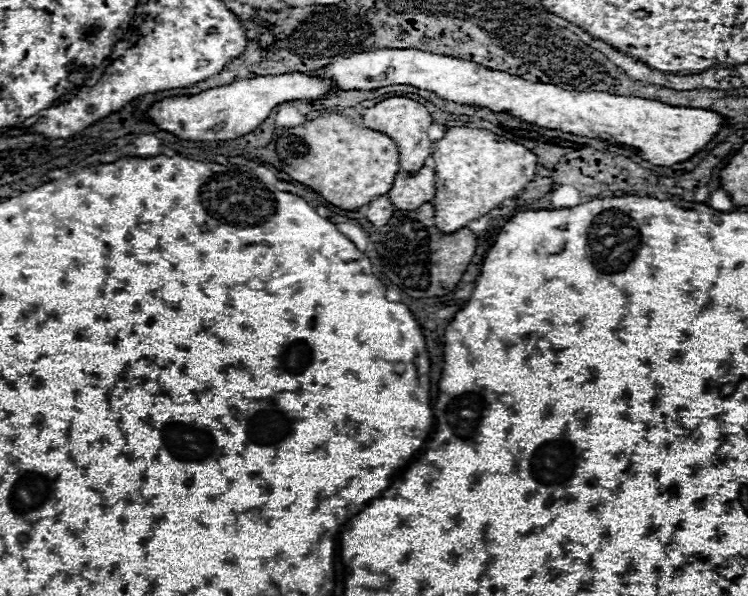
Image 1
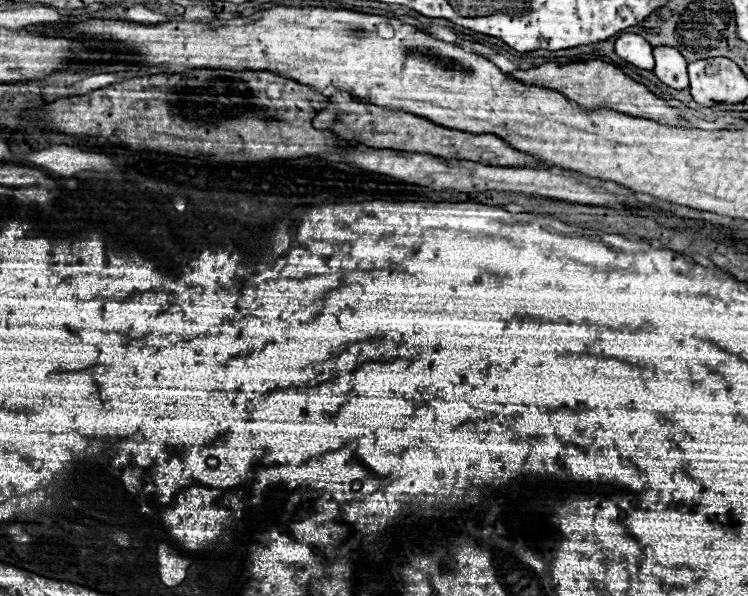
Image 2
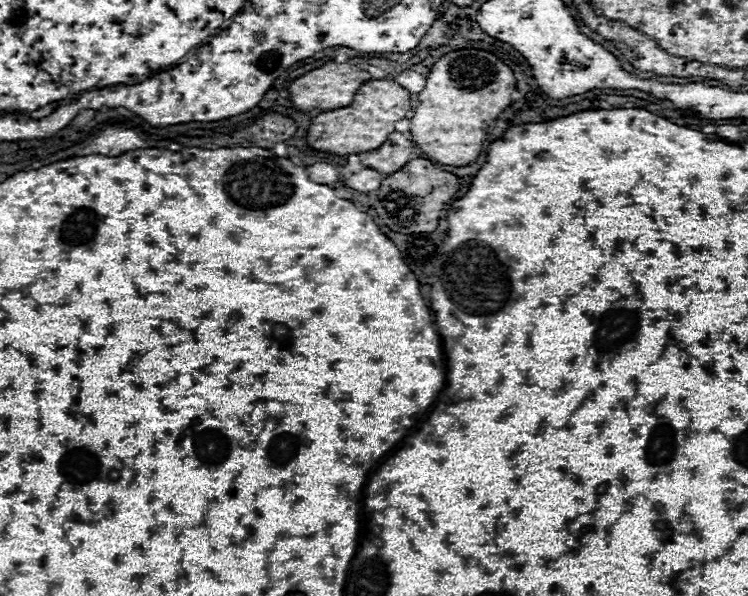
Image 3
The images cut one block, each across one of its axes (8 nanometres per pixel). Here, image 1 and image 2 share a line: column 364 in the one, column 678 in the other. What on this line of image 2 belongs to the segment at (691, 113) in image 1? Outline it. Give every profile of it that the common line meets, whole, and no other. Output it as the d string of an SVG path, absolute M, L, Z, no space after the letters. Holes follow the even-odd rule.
M658 46L658 48L654 48L654 58L656 58L654 74L664 84L668 84L670 88L676 88L676 90L684 90L690 86L688 70L686 70L688 62L676 48Z

